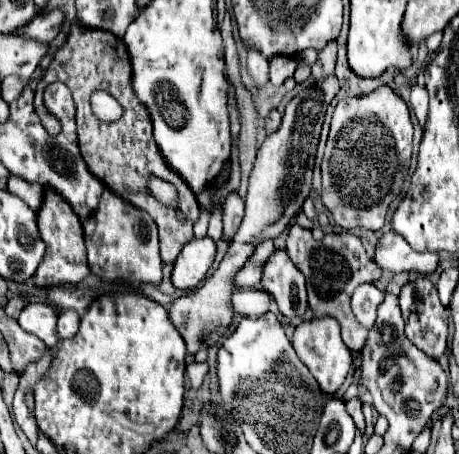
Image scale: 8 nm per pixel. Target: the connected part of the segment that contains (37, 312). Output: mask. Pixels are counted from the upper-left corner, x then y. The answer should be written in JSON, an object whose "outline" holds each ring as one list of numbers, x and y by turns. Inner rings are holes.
{"outline":[[28,303,20,317,18,317,18,323,24,331,28,333,34,333,36,337,40,337,46,345,54,347,56,345,56,319,58,319,58,313,46,305,46,303]]}

